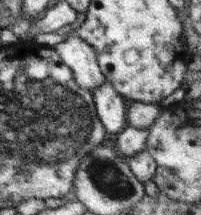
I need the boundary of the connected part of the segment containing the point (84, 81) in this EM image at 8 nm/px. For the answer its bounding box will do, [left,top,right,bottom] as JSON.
[52,30,106,92]

